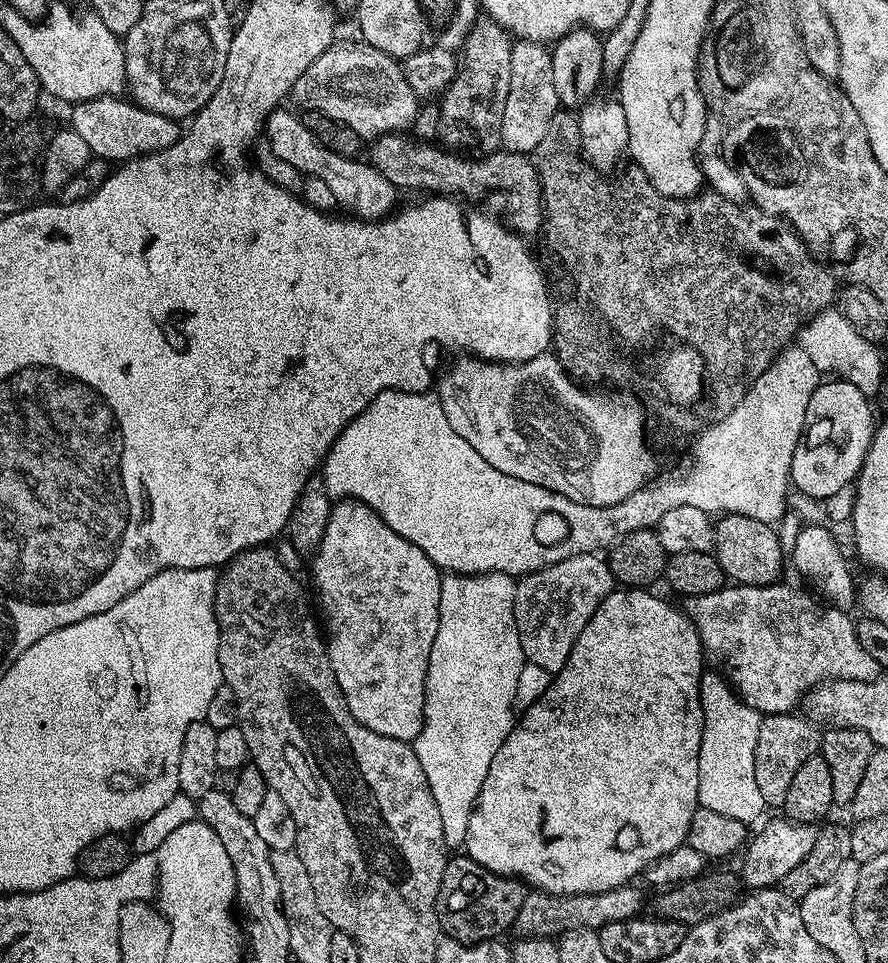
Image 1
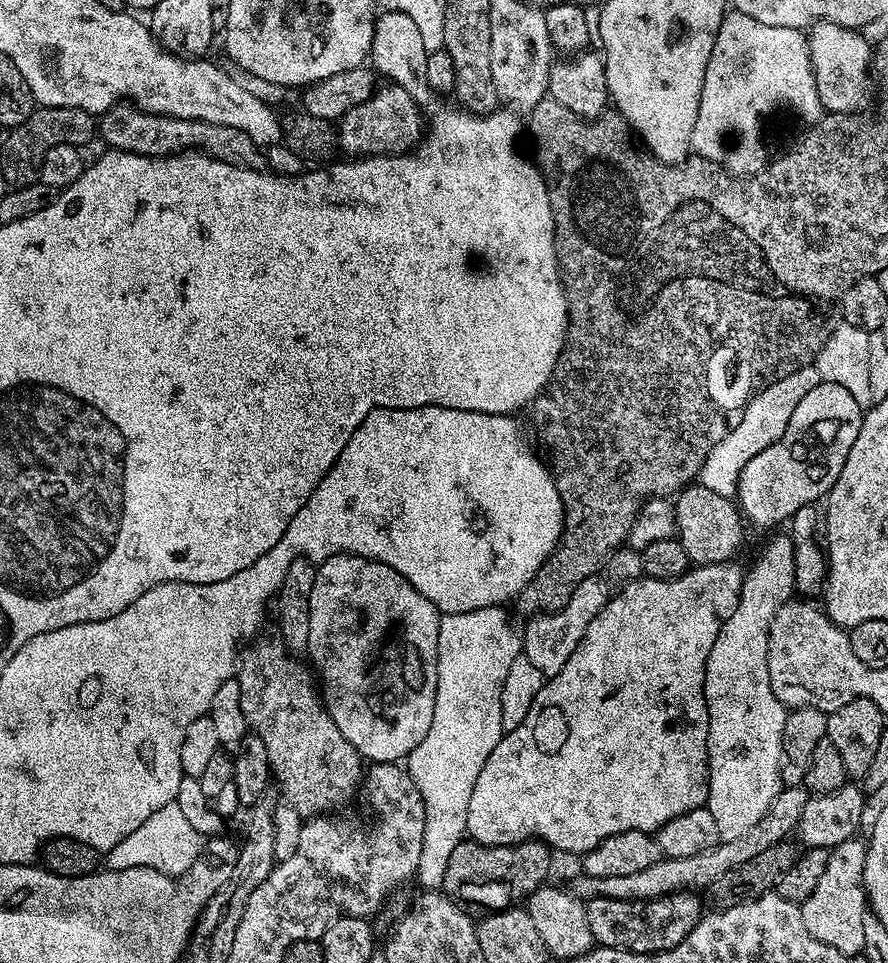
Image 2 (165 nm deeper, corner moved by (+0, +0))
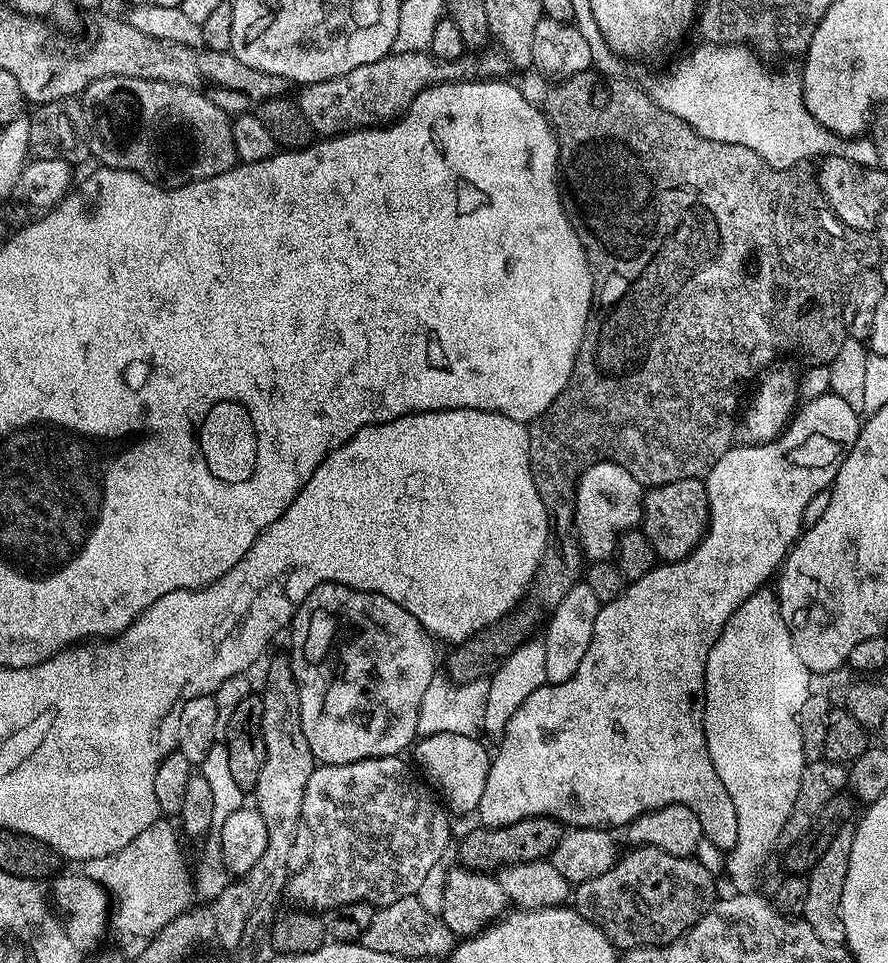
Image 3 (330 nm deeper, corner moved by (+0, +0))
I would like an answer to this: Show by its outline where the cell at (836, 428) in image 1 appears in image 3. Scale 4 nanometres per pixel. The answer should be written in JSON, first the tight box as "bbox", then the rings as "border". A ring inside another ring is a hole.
{"bbox":[478,391,862,850],"border":[[[832,391],[821,392],[805,399],[795,409],[794,415],[788,421],[783,432],[775,440],[763,442],[744,442],[733,446],[714,462],[704,480],[704,489],[708,495],[708,531],[700,540],[700,545],[684,560],[657,563],[642,578],[631,581],[618,598],[601,603],[598,618],[594,618],[594,634],[590,638],[590,646],[586,649],[586,658],[578,665],[578,670],[572,680],[561,684],[543,684],[518,710],[514,710],[514,718],[510,718],[510,726],[506,726],[503,736],[499,737],[500,749],[492,756],[492,765],[486,774],[486,790],[482,790],[482,802],[478,809],[479,823],[485,828],[501,828],[510,826],[522,818],[531,816],[552,816],[561,825],[572,828],[603,828],[605,830],[623,829],[636,816],[643,812],[653,812],[662,806],[681,804],[694,810],[695,816],[704,831],[704,840],[712,843],[716,848],[731,850],[738,838],[738,814],[734,811],[734,802],[722,786],[722,778],[718,778],[718,770],[714,770],[714,762],[710,762],[710,750],[706,746],[704,733],[704,667],[706,658],[718,642],[718,634],[726,626],[728,619],[756,592],[765,587],[764,584],[777,575],[778,569],[784,562],[793,544],[802,535],[803,511],[814,494],[824,489],[831,489],[832,480],[838,474],[844,456],[852,449],[862,427],[861,417],[843,398],[838,398]]]}

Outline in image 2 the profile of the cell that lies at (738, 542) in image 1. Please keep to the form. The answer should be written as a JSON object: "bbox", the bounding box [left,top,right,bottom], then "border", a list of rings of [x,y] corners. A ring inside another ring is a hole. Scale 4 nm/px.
{"bbox":[674,482,746,565],"border":[[[699,482],[681,488],[675,497],[674,532],[693,565],[729,563],[744,544],[744,528],[746,521],[733,497],[714,494]]]}

